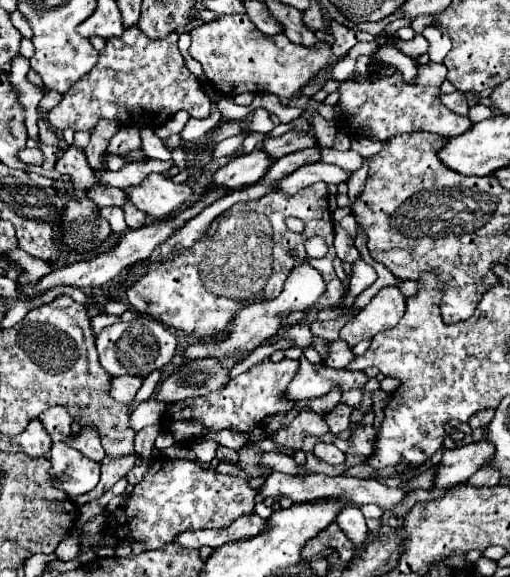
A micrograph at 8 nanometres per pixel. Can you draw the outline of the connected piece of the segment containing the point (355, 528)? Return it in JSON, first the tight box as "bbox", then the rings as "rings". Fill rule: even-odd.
{"bbox":[337,507,369,545],"rings":[[[345,507],[339,515],[337,515],[337,525],[339,529],[355,543],[355,545],[361,545],[367,535],[369,535],[369,529],[365,525],[365,517],[363,513],[357,509],[357,507]]]}

